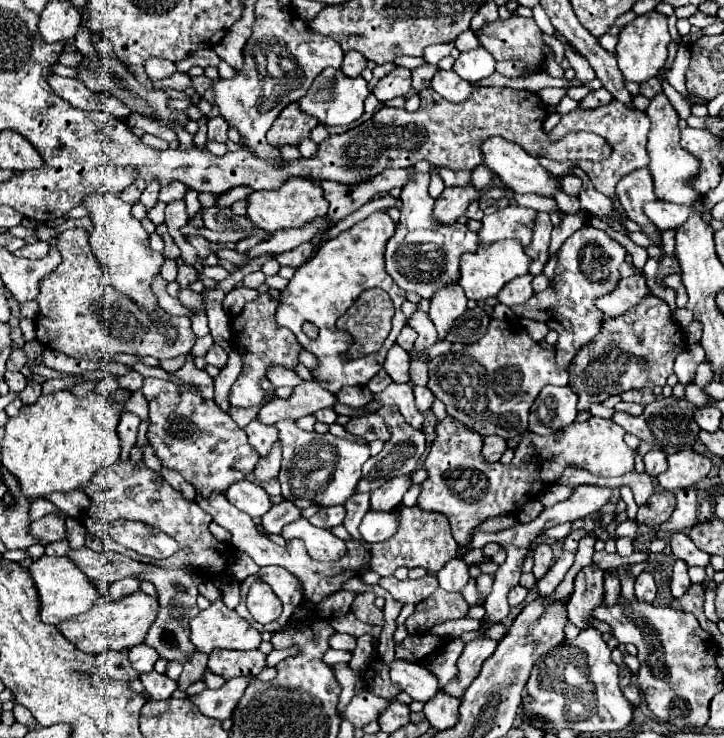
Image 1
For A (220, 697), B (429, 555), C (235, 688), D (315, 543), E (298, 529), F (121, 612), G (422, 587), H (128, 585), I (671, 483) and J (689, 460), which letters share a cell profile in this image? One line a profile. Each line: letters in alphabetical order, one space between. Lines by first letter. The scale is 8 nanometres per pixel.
A C
B
D E
F
G
H
I J

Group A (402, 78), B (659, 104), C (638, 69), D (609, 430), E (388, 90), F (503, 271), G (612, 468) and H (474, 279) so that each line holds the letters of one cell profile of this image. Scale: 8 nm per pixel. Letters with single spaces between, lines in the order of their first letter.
A E
B
C
D G
F H

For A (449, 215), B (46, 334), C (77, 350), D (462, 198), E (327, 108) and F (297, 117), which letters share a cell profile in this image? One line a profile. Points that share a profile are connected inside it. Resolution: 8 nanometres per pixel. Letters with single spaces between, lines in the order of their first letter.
A D
B C
E
F

